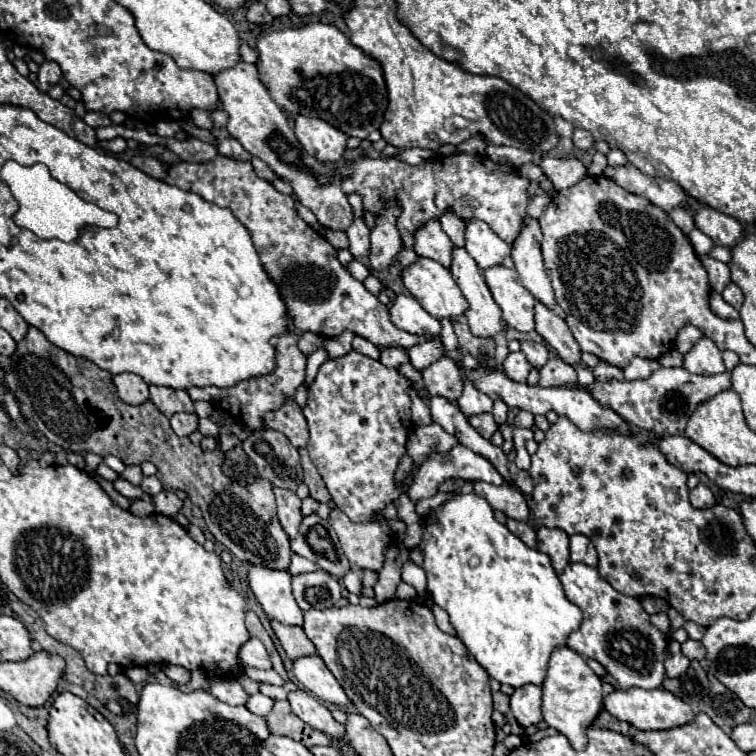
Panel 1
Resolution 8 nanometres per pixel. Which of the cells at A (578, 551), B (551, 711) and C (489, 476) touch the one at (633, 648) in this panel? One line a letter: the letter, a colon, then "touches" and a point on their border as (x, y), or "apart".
A: touches (583, 564)
B: touches (576, 651)
C: apart

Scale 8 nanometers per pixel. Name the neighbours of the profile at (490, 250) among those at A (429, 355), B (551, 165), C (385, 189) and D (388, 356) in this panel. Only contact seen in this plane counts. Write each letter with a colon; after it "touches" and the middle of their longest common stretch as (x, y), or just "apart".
A: apart
B: apart
C: touches (490, 229)
D: apart

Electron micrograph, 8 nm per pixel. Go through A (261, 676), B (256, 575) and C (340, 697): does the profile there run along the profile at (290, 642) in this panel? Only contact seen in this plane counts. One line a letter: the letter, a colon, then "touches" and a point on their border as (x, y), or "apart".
A: apart
B: touches (285, 623)
C: touches (304, 655)

